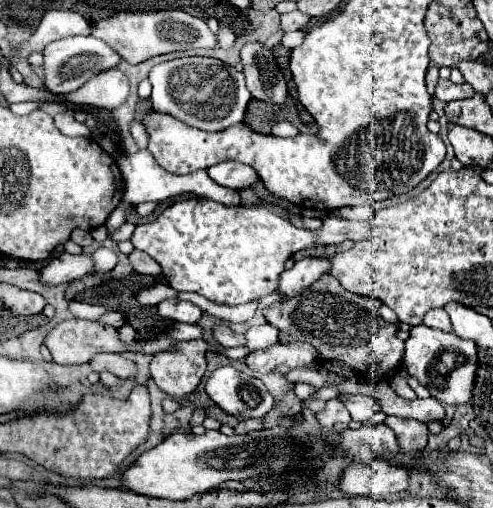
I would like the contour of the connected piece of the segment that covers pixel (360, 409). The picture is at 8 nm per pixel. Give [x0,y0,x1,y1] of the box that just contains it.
[343,395,379,423]

